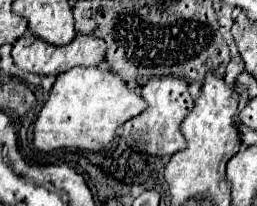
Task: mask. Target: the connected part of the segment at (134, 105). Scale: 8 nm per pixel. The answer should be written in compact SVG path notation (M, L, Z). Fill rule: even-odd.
M76 66L60 74L50 90L48 102L34 122L34 146L38 150L82 148L102 150L116 136L116 130L130 118L146 110L146 102L126 82L102 66Z

